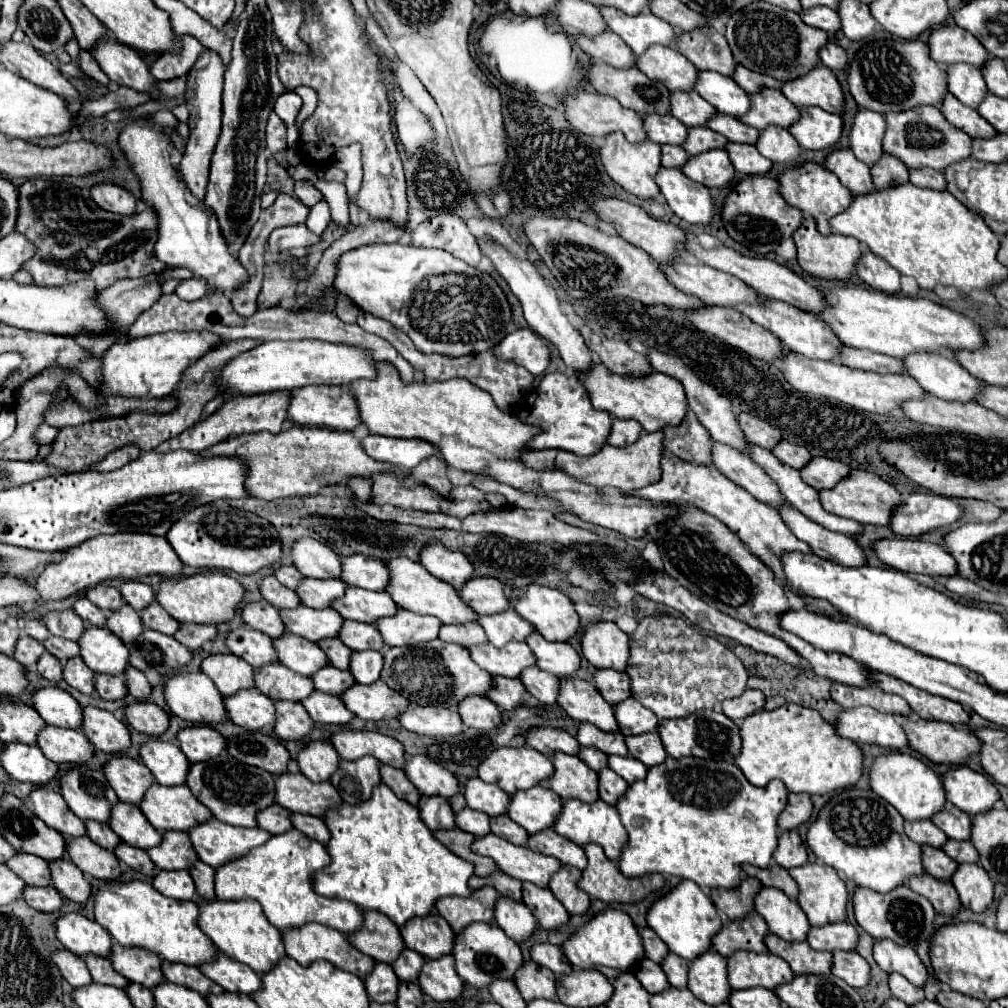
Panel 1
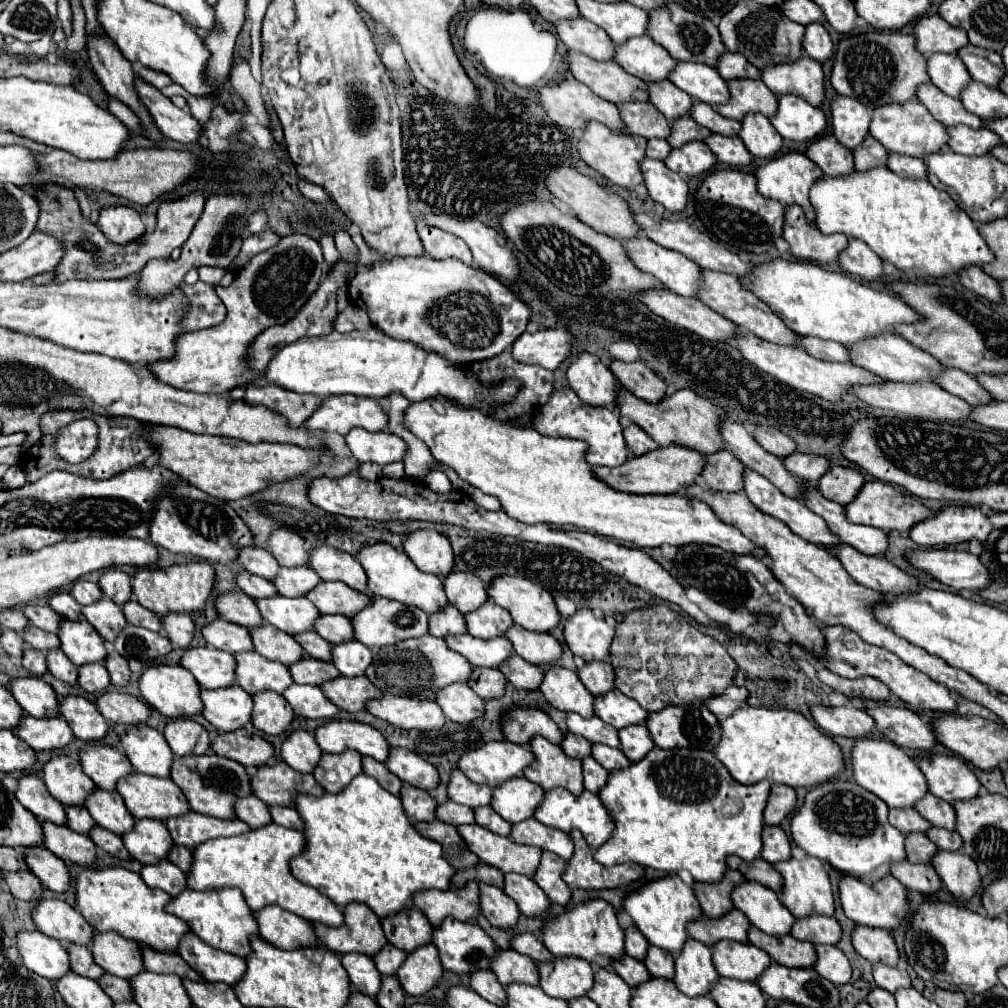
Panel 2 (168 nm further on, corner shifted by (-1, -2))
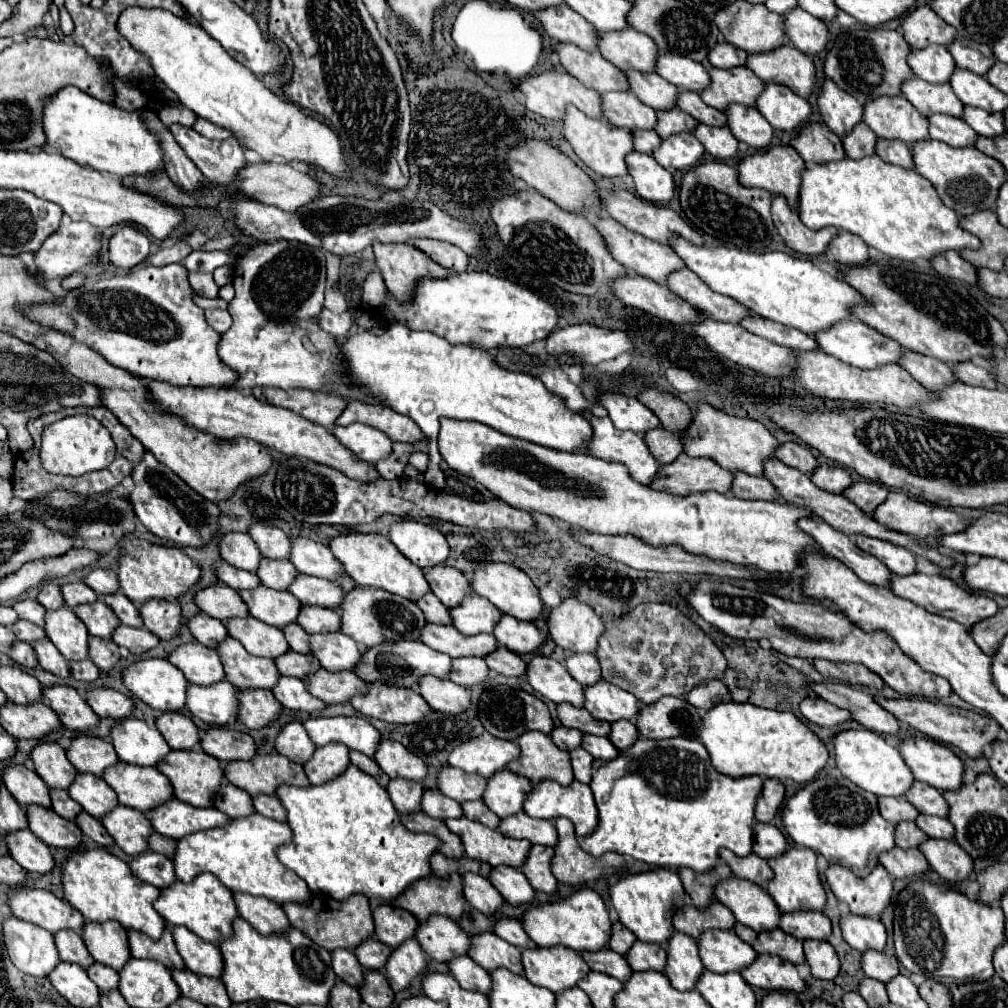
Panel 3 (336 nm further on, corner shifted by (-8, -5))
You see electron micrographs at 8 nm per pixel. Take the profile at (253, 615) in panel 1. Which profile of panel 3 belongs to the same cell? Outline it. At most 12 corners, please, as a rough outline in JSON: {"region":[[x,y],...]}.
{"region":[[223,583],[199,589],[201,613],[227,621],[247,617],[239,593]]}

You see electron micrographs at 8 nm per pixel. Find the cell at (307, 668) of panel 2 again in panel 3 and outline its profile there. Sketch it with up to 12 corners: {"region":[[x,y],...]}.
{"region":[[287,651],[273,661],[281,675],[305,679],[321,667],[315,657]]}

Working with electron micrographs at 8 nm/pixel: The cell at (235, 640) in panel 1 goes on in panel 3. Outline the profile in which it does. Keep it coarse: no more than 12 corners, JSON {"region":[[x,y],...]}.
{"region":[[197,613],[187,619],[191,635],[205,647],[227,639],[223,621]]}

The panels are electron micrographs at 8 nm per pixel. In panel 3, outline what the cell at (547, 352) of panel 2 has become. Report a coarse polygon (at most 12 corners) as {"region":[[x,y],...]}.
{"region":[[569,325],[547,337],[547,353],[599,365],[633,351],[625,331]]}

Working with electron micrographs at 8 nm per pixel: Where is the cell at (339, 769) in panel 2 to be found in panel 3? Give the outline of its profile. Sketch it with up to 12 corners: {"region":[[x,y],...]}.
{"region":[[341,743],[317,747],[303,765],[311,785],[341,775],[349,749]]}

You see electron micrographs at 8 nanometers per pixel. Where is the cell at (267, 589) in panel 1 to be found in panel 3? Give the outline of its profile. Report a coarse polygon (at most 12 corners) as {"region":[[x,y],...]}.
{"region":[[223,559],[213,563],[217,579],[233,589],[255,589],[255,573],[231,567]]}

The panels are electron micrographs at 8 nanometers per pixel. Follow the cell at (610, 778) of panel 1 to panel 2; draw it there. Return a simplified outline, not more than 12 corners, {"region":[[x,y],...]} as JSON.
{"region":[[584,758],[584,788],[594,794],[608,782],[608,770]]}

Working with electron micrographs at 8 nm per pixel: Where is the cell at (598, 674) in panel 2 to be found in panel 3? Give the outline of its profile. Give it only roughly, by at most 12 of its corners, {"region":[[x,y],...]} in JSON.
{"region":[[573,653],[565,659],[569,675],[581,685],[601,679],[593,653]]}

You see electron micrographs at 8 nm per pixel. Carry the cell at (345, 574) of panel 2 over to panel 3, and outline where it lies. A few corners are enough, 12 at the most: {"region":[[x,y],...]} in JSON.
{"region":[[291,541],[291,563],[299,573],[337,581],[345,575],[325,543]]}

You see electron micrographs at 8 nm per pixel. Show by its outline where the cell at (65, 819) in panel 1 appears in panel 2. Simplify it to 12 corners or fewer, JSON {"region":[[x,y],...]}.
{"region":[[36,774],[18,780],[16,798],[36,818],[66,826],[60,804]]}

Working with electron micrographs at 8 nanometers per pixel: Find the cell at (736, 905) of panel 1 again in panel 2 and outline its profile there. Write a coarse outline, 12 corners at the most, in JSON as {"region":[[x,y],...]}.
{"region":[[730,868],[718,884],[696,882],[704,914],[720,918],[732,910],[732,888],[744,876]]}

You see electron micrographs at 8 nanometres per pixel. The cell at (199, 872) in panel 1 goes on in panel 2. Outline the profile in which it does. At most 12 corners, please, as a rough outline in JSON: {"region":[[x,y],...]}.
{"region":[[174,846],[168,860],[184,874],[192,870],[192,852]]}

